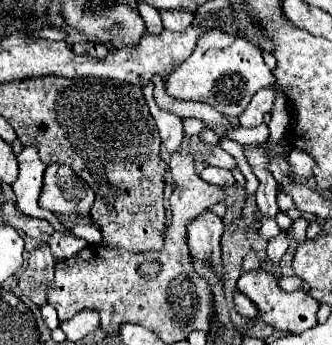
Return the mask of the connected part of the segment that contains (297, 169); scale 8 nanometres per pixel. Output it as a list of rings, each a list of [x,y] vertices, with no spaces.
[[[298,149],[290,151],[288,163],[290,163],[290,175],[294,179],[298,179],[298,177],[304,177],[304,179],[312,177],[312,167],[316,165],[316,161],[308,153],[302,153]]]

